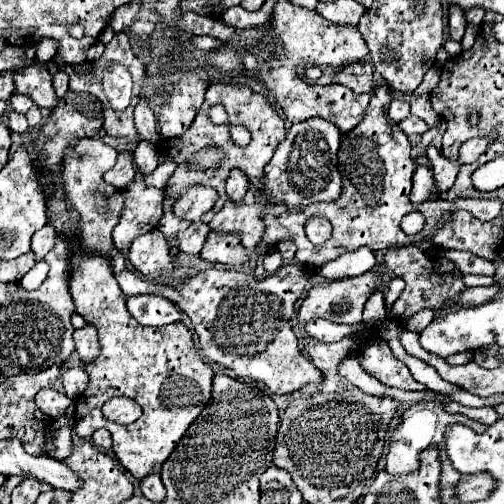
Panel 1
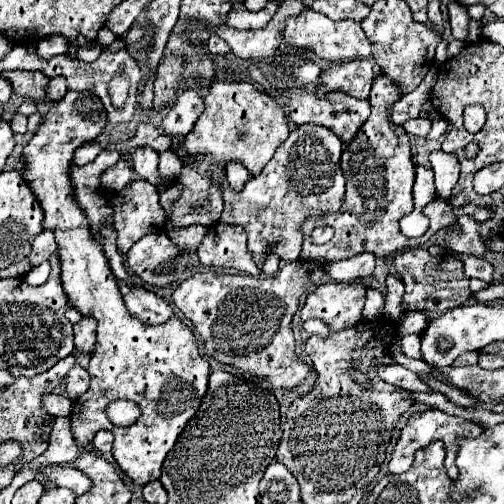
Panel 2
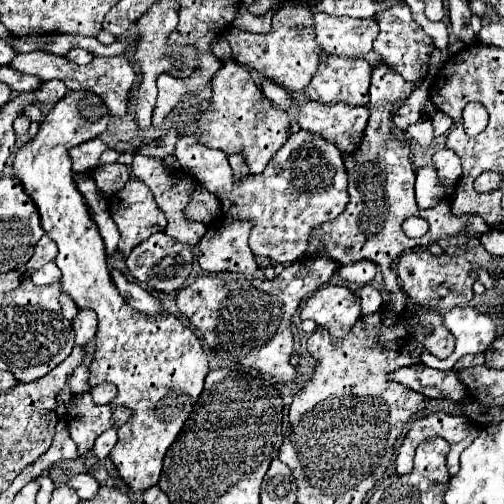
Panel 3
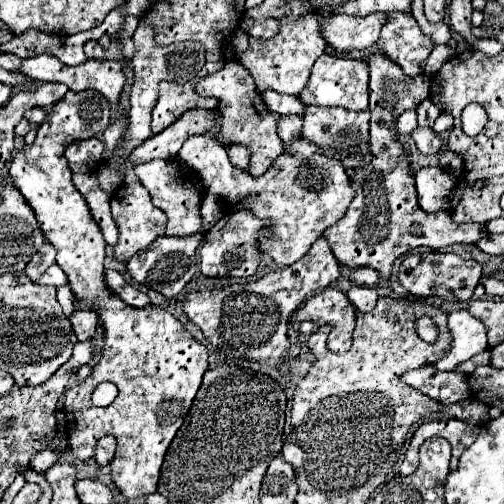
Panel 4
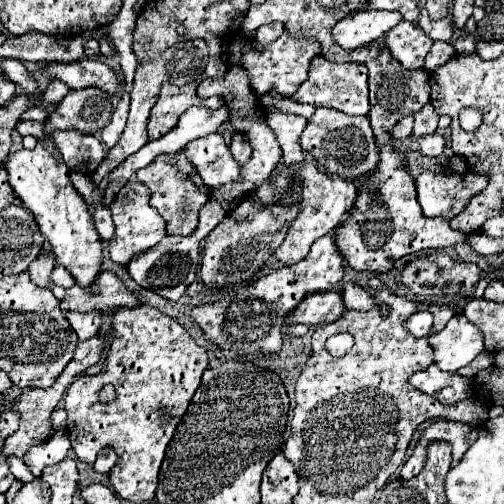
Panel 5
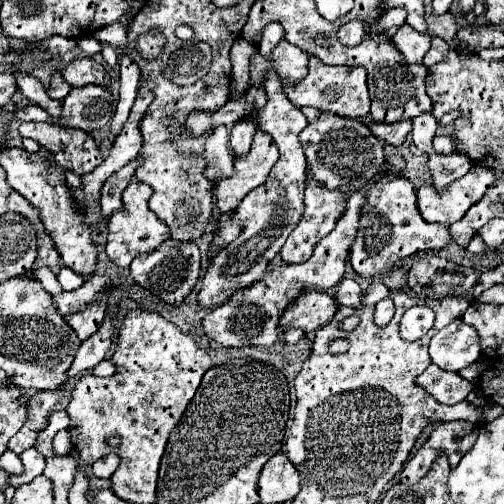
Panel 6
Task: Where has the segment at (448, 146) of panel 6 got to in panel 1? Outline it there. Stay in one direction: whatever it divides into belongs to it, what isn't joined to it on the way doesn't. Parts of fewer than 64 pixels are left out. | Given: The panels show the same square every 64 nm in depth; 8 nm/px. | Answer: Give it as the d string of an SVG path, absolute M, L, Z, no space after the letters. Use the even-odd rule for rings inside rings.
M408 116L408 118L404 118L402 122L398 122L398 126L400 126L400 130L406 132L408 136L412 136L412 134L424 134L424 132L428 130L426 122L420 120L418 116Z

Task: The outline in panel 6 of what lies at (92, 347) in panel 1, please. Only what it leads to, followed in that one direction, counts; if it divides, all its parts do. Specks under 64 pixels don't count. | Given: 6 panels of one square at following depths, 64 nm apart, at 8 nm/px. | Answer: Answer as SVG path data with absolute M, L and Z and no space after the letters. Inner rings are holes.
M92 304L92 308L88 308L84 312L66 314L64 318L74 328L78 338L86 340L86 338L90 338L102 326L104 316L106 316L106 304Z

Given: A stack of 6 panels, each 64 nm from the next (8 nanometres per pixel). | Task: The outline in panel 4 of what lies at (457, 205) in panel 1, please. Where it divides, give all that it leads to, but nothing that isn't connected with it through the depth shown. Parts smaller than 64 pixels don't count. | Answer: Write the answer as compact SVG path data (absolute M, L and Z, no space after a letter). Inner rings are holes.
M372 54L370 60L370 152L372 160L364 162L360 168L354 168L350 174L350 186L356 192L348 212L328 230L324 230L322 238L330 242L332 254L340 264L346 266L372 266L382 278L390 276L392 264L398 256L418 248L428 246L432 250L440 250L442 246L454 242L474 244L480 236L486 234L486 226L478 222L458 224L452 220L449 212L424 212L416 202L414 190L414 174L410 170L408 152L402 148L396 132L396 116L400 112L418 106L424 98L430 96L430 79L424 74L408 80L392 60L384 54ZM410 224L422 224L422 234L414 236L410 232Z

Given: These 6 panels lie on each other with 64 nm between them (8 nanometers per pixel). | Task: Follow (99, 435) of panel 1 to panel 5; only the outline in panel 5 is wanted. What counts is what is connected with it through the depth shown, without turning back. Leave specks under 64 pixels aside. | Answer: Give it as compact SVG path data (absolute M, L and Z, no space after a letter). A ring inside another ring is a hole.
M104 448L104 450L98 454L96 462L94 462L94 470L100 472L100 474L106 474L106 472L112 470L112 466L116 464L116 460L118 460L116 452L112 452L112 448Z

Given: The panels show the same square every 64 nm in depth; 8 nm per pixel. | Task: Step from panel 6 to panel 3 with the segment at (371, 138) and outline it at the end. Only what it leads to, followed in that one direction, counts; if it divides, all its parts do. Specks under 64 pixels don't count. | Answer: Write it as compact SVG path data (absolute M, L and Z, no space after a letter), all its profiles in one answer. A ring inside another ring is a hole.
M300 102L296 110L298 126L310 132L320 132L328 140L336 142L342 154L350 154L360 144L370 110L368 106L352 106L346 102L322 104L322 102Z

